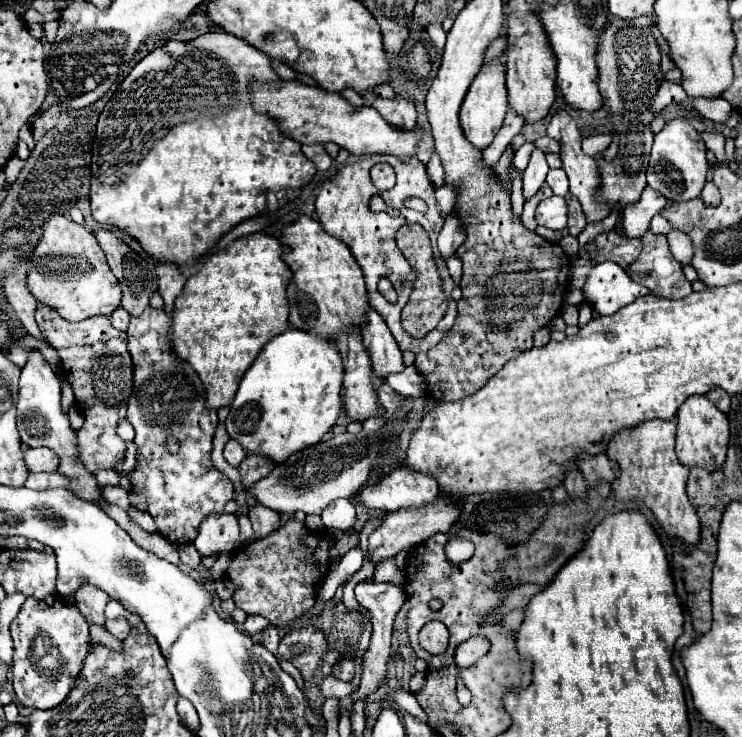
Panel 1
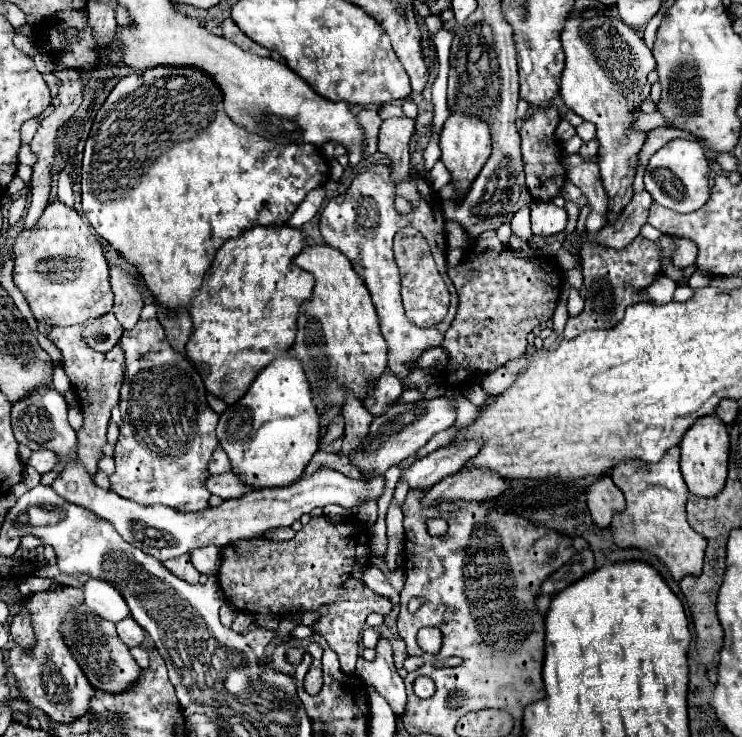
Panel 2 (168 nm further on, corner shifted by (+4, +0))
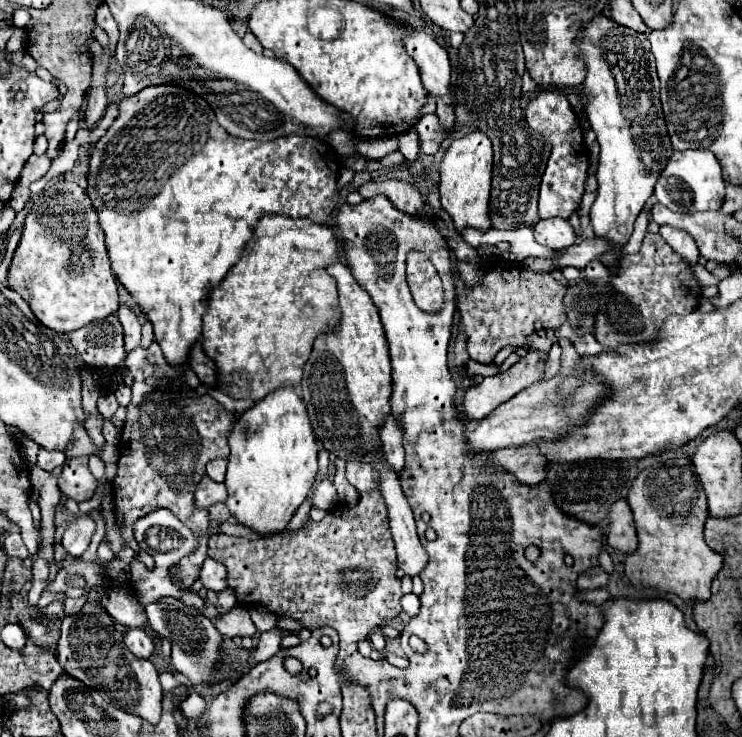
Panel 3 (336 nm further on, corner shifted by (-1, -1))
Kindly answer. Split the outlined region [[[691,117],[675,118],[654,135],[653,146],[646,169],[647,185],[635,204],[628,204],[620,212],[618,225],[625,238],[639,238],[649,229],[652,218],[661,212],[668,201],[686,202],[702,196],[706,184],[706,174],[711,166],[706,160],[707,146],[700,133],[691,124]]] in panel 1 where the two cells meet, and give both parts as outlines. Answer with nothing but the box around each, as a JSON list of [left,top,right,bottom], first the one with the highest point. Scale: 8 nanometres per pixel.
[[646,117,711,202],[618,185,669,238]]

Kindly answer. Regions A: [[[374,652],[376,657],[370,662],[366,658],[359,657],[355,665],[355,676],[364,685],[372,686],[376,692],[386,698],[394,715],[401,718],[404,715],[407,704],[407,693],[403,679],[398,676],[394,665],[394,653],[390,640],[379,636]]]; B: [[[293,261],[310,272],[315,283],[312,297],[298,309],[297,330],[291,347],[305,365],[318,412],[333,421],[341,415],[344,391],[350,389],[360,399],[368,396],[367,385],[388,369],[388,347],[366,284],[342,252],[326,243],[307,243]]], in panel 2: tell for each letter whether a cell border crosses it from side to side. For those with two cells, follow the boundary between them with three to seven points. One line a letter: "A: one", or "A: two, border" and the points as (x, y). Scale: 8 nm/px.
A: one
B: one

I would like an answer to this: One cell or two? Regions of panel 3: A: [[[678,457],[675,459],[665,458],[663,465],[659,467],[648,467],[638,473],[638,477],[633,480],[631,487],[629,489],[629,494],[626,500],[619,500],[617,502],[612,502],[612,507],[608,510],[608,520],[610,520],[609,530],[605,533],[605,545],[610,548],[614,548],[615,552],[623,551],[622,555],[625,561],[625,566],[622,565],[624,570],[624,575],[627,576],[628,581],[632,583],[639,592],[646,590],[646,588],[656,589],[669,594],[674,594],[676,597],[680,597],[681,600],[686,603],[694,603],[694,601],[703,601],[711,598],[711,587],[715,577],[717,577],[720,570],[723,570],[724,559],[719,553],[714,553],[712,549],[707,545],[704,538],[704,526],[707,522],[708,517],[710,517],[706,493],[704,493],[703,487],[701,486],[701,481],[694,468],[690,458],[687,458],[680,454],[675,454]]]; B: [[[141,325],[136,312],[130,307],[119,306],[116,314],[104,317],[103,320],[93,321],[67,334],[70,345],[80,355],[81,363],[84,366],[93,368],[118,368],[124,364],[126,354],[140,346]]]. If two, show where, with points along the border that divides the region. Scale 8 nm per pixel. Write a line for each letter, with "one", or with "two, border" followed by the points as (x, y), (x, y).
A: two, border (626, 500), (633, 515), (637, 546), (624, 556)
B: two, border (116, 314), (123, 331), (123, 348), (126, 353)

